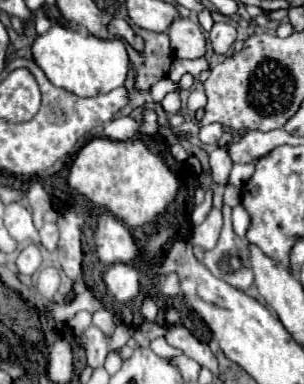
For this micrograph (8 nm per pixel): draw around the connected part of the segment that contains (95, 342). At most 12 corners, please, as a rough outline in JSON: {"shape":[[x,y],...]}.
{"shape":[[91,324],[85,332],[87,364],[103,366],[107,334]]}

